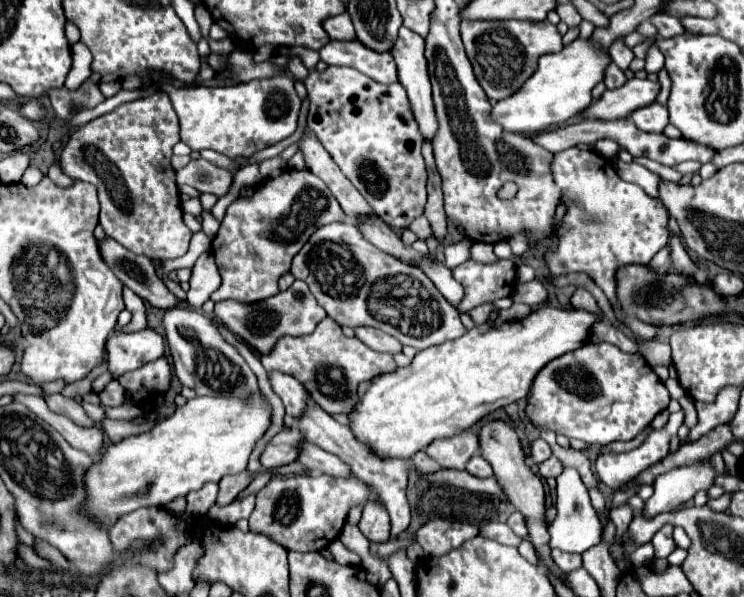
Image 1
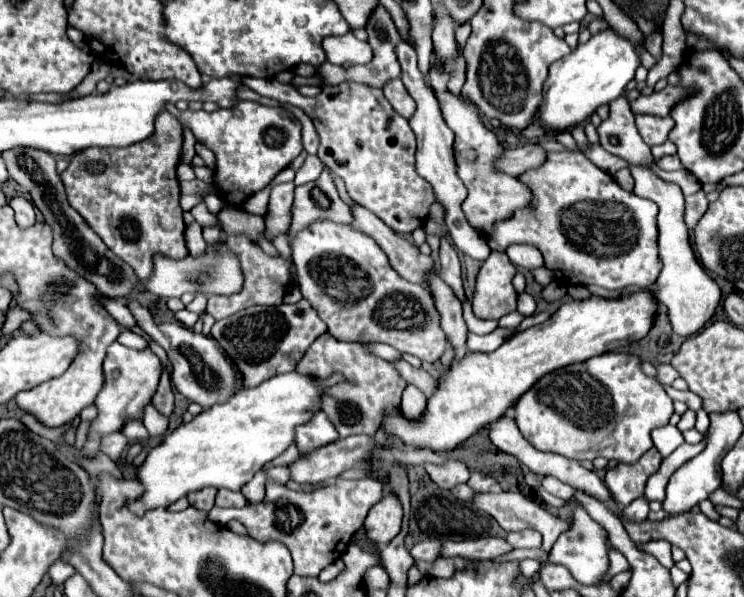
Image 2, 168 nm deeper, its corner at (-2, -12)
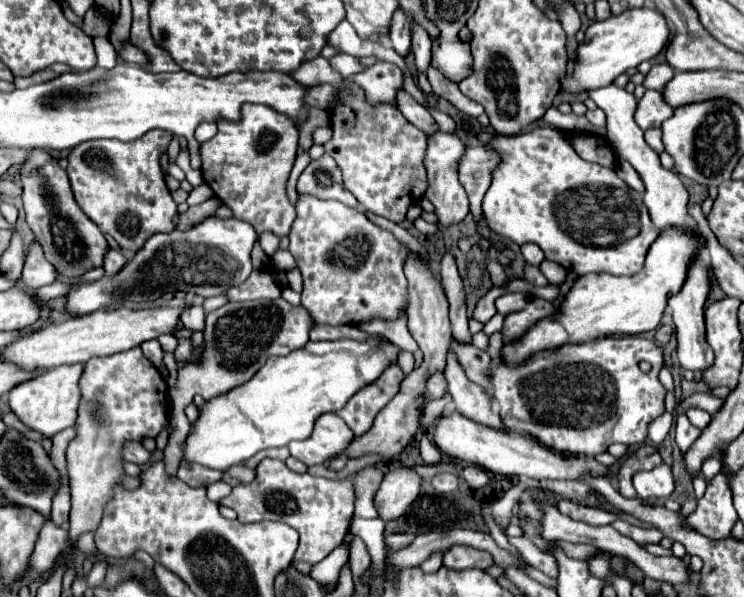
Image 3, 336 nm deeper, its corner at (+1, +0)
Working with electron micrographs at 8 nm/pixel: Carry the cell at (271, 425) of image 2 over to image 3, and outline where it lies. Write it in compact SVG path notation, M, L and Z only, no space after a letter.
M333 340L333 342L307 342L303 348L279 356L269 358L267 364L245 384L235 386L231 392L219 394L205 402L199 412L197 422L183 442L183 460L189 464L201 464L213 470L227 472L227 468L235 464L243 464L251 456L267 448L281 448L293 440L305 440L313 422L323 412L337 412L345 406L345 402L365 384L373 382L391 360L397 358L399 348L395 344L379 344L375 340L357 342L357 340Z

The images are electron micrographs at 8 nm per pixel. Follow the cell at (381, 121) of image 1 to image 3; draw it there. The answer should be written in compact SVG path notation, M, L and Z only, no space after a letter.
M351 80L335 86L337 98L331 102L333 138L325 152L333 156L343 172L343 184L359 200L361 208L371 210L393 222L403 222L411 204L417 204L427 190L423 154L427 136L411 126L395 104L367 104L363 88Z

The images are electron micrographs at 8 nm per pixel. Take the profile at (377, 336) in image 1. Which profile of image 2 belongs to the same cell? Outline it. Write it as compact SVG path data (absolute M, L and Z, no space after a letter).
M400 358L398 362L394 362L394 366L398 368L400 376L402 376L404 380L408 380L410 384L414 384L418 390L422 390L426 398L430 398L430 396L436 392L436 388L438 388L438 380L436 380L434 376L430 376L426 370L422 370L422 368L414 368L414 366L410 366L408 362L404 362L402 358Z

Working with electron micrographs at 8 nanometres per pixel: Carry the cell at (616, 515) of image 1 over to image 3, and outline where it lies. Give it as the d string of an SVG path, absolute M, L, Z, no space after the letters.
M661 464L659 468L651 472L639 472L633 476L633 486L637 490L637 496L641 500L647 500L649 496L655 498L665 498L673 492L673 474L667 464Z

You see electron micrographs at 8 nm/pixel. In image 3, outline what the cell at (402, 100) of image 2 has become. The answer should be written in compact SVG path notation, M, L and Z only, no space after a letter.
M399 92L399 104L397 108L401 110L401 114L411 122L415 124L419 130L423 130L425 134L431 134L437 130L437 124L433 120L433 116L427 112L427 108L423 108L409 92Z

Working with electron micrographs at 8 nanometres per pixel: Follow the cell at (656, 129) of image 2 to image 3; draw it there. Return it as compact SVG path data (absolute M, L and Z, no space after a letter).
M647 90L645 96L637 104L635 122L641 130L661 128L661 124L673 116L673 108L667 106L663 96L657 90Z

